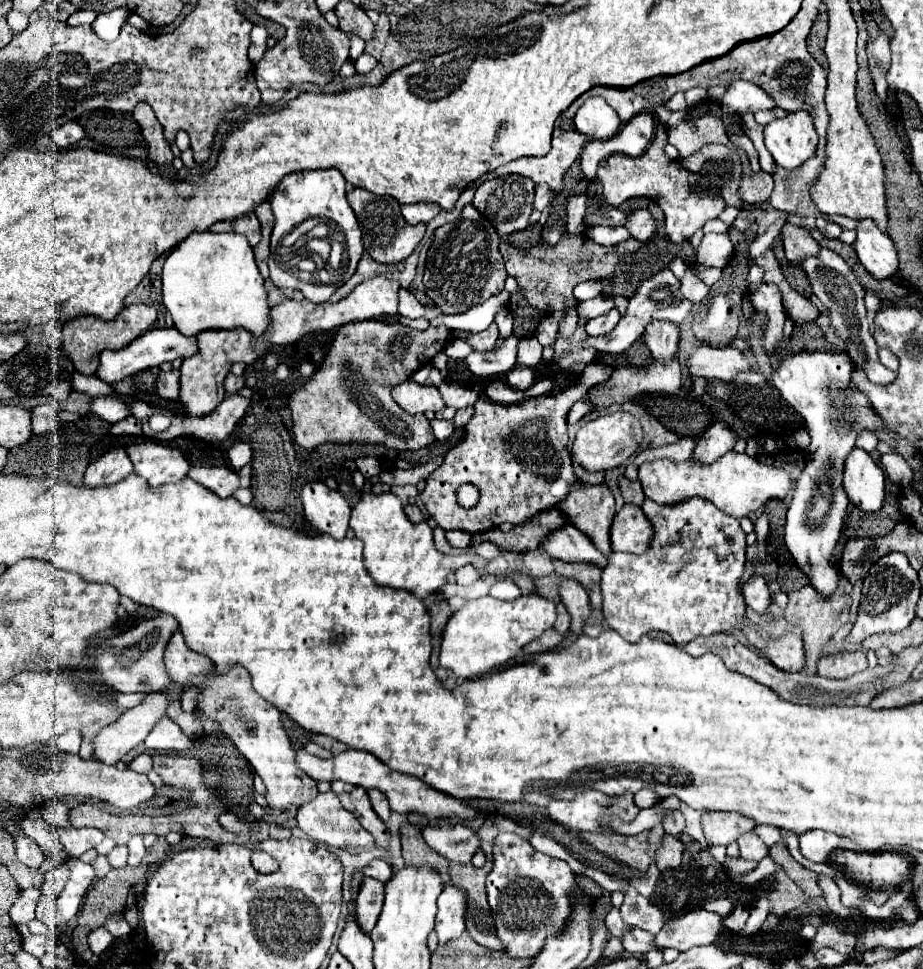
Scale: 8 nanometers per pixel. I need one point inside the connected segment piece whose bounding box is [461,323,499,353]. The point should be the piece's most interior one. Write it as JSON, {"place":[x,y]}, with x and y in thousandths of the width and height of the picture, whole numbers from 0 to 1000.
{"place":[523,352]}

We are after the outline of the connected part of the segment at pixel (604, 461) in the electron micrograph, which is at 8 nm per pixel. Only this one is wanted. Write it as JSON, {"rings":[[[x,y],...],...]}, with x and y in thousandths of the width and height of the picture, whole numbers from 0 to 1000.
{"rings":[[[677,424],[658,426],[645,434],[634,437],[625,445],[625,451],[619,461],[619,472],[638,488],[660,486],[664,482],[671,482],[677,474],[681,474],[692,463],[694,453],[697,453],[697,449],[694,449],[694,439],[692,439],[690,430],[686,430],[684,426],[677,426]]]}

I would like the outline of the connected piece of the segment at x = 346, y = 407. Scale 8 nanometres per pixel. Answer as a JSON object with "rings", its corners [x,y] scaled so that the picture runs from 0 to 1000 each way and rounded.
{"rings":[[[391,331],[391,333],[372,335],[348,381],[313,410],[320,457],[333,465],[341,463],[348,457],[406,457],[430,465],[439,465],[439,463],[452,465],[469,457],[463,430],[445,428],[437,424],[432,418],[428,418],[428,414],[424,412],[424,401],[441,393],[452,381],[465,377],[469,368],[476,362],[480,362],[489,350],[493,350],[491,346],[493,346],[491,340],[482,335],[463,337],[460,342],[445,340],[432,333],[415,333],[415,331]]]}

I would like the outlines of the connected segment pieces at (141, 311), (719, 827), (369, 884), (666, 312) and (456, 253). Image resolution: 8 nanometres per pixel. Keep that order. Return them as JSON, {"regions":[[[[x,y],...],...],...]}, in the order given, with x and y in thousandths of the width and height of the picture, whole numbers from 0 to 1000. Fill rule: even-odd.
{"regions":[[[[140,315],[129,323],[129,327],[125,331],[118,331],[118,333],[112,333],[103,327],[86,327],[86,329],[70,333],[68,358],[75,364],[75,368],[79,370],[79,377],[86,385],[101,387],[105,383],[105,364],[109,364],[112,360],[127,362],[127,360],[138,358],[144,350],[148,350],[157,342],[166,340],[168,333],[170,333],[170,321],[161,315]]],[[[766,837],[759,843],[759,851],[768,872],[790,872],[818,853],[816,845],[790,837]]],[[[395,905],[389,926],[385,930],[385,942],[387,950],[393,955],[393,959],[398,959],[398,963],[406,957],[406,950],[411,948],[415,928],[417,928],[417,911],[404,905]]],[[[716,278],[712,284],[707,284],[707,286],[692,292],[688,304],[681,309],[679,323],[673,327],[671,335],[662,344],[649,346],[649,348],[638,348],[636,352],[647,362],[675,364],[677,360],[681,360],[686,356],[686,352],[690,352],[697,346],[699,335],[703,335],[707,329],[723,329],[723,331],[729,331],[729,333],[736,335],[746,327],[749,317],[751,317],[751,313],[746,309],[742,309],[740,302],[738,302],[736,288],[725,278]]],[[[506,209],[499,218],[499,224],[491,230],[482,230],[480,234],[476,234],[471,238],[471,249],[465,257],[465,263],[463,263],[463,273],[460,273],[460,286],[458,286],[458,292],[460,292],[460,302],[469,309],[469,313],[480,321],[480,323],[504,323],[508,321],[512,315],[519,315],[523,313],[525,309],[530,309],[532,304],[541,302],[545,298],[545,292],[547,292],[547,273],[545,273],[545,265],[543,265],[543,259],[541,259],[541,251],[543,251],[543,245],[536,240],[536,234],[532,232],[532,228],[528,224],[523,224],[510,209]],[[502,290],[521,290],[523,294],[521,296],[506,296],[506,298],[499,298],[499,294],[504,294]]]]}

